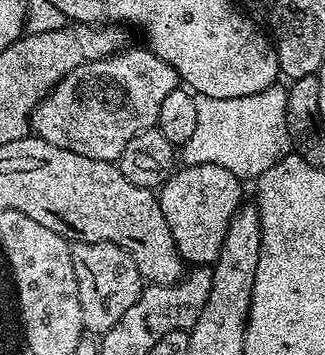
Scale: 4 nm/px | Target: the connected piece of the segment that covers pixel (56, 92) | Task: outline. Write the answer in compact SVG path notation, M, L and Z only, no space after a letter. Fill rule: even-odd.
M130 47L123 52L113 53L111 57L84 63L80 67L73 69L68 75L64 75L64 79L60 79L60 83L56 88L51 89L48 96L35 107L34 114L30 117L30 127L40 139L44 139L56 147L64 147L64 151L76 151L76 155L84 155L88 159L117 162L119 155L124 151L124 147L128 147L128 139L132 139L140 131L157 126L158 116L160 115L160 103L164 103L164 98L172 95L172 91L179 88L179 85L180 81L178 81L177 71L164 58L157 57L156 54L149 53L146 49L133 49L133 47Z

